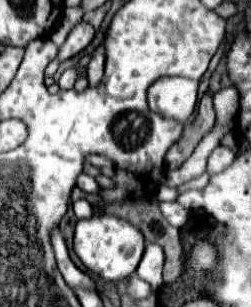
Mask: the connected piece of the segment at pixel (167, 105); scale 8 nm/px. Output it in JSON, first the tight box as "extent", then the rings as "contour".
{"extent":[148,77,198,123],"contour":[[[160,77],[148,89],[148,105],[162,117],[188,123],[196,107],[198,81],[186,77]]]}

